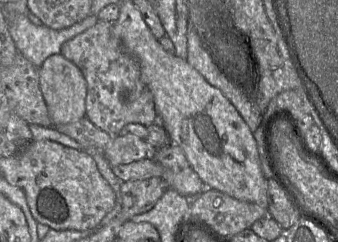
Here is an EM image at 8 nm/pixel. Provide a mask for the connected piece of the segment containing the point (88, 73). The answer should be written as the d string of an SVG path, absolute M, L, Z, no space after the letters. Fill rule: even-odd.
M98 20L94 26L65 42L61 47L60 54L74 63L81 70L86 80L86 118L94 126L116 136L127 124L136 123L148 127L158 122L154 98L142 80L139 63L126 52L115 36L113 23Z

